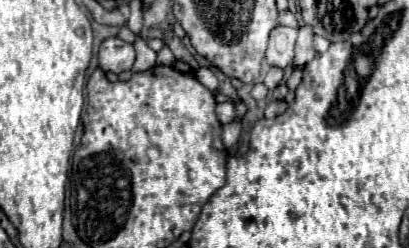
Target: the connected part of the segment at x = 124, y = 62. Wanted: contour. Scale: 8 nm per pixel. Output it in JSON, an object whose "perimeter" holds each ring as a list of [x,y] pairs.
{"perimeter":[[[109,37],[99,47],[99,67],[107,73],[129,71],[135,63],[135,49],[131,43],[121,41],[119,37]]]}

